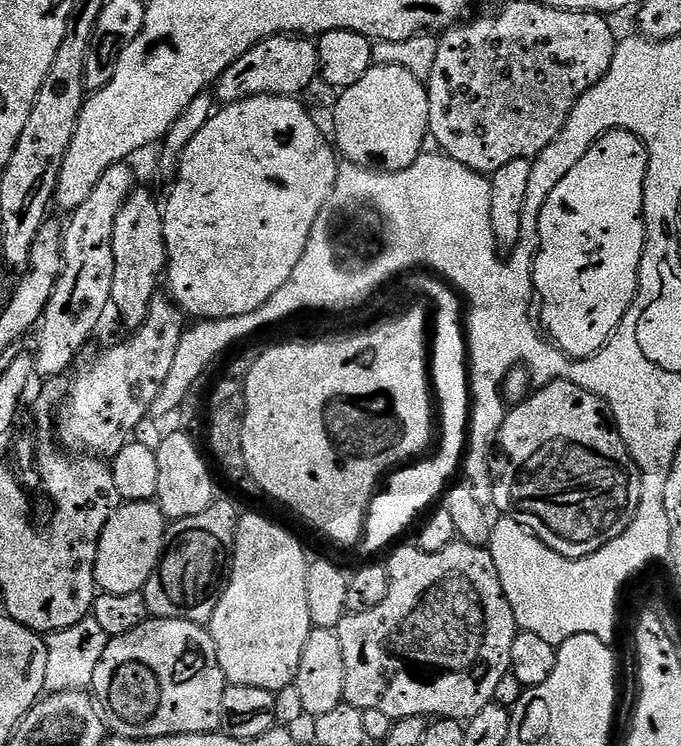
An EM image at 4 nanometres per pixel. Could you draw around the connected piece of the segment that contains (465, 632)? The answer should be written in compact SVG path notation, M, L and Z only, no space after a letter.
M453 542L450 546L446 546L440 552L421 552L419 548L415 546L409 546L409 548L400 548L393 554L389 560L386 560L386 567L388 570L388 577L392 579L390 582L390 590L386 594L386 598L382 598L382 602L378 606L374 606L374 610L369 612L357 612L355 614L345 615L341 620L339 626L340 641L342 642L342 662L344 663L344 669L346 670L346 678L344 679L344 703L360 708L362 711L366 710L382 710L382 714L386 714L393 722L410 718L411 716L425 716L427 718L443 718L446 720L459 720L461 722L467 722L474 718L474 714L478 714L478 710L482 710L482 706L491 704L494 701L494 690L498 690L498 682L502 682L502 678L509 675L512 663L510 662L510 649L514 646L514 638L518 631L518 625L514 618L514 610L510 610L510 602L506 598L506 594L502 590L502 582L498 578L498 570L494 566L494 558L491 551L487 547L477 546L474 544L466 544L463 542Z

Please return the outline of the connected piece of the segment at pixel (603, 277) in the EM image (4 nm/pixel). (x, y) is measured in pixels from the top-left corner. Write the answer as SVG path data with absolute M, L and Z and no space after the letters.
M611 128L609 132L602 134L593 142L590 150L586 150L586 154L580 156L574 170L570 170L570 174L566 174L566 178L562 178L562 182L558 182L558 186L547 196L547 200L540 211L538 218L539 249L532 268L532 283L535 295L538 302L542 304L539 321L551 343L562 349L572 359L588 359L595 356L604 347L605 342L616 332L616 327L622 322L626 310L630 310L630 306L634 302L636 291L640 285L640 263L644 253L644 183L647 173L648 151L646 146L633 132L627 132L625 128Z

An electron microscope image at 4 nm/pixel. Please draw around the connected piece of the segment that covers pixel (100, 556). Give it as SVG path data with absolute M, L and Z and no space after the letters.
M128 502L117 507L96 543L96 582L104 592L139 592L160 563L166 547L166 517L155 502Z

